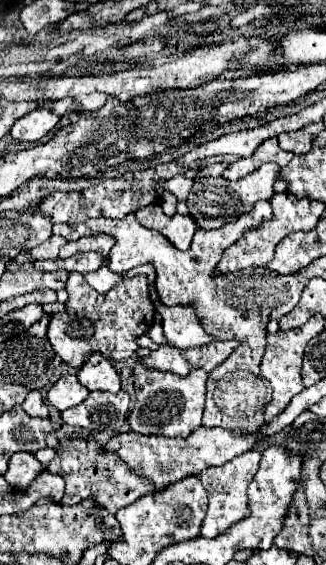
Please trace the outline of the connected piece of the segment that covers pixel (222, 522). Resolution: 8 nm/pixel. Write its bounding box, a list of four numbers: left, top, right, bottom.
[200,451,260,537]

